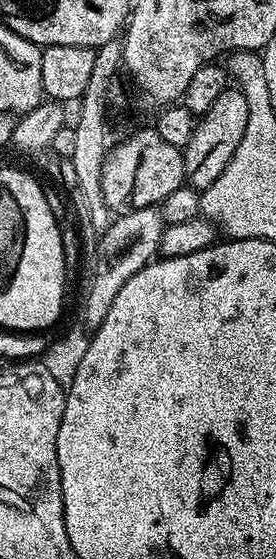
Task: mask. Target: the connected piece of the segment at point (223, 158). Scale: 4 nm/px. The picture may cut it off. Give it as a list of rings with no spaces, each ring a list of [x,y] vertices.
[[[229,87],[218,95],[218,99],[210,107],[210,111],[202,114],[196,121],[196,129],[192,132],[190,143],[183,147],[184,175],[187,184],[197,191],[210,187],[225,171],[231,156],[238,148],[242,135],[246,132],[247,105],[246,96],[239,87]]]

